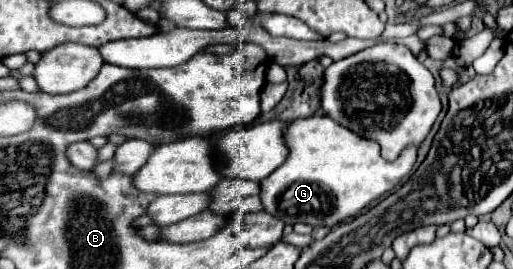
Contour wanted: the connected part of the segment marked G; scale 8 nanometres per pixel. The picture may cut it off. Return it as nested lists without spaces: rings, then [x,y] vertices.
[[[312,115],[306,119],[294,119],[288,125],[286,141],[290,157],[280,169],[276,169],[268,179],[262,181],[262,201],[266,201],[266,211],[282,219],[284,223],[308,223],[312,227],[334,227],[348,217],[356,217],[372,201],[382,197],[400,185],[400,181],[412,171],[418,155],[416,145],[408,145],[394,161],[386,161],[380,155],[380,145],[372,139],[364,139],[354,131],[332,121],[328,115]]]

